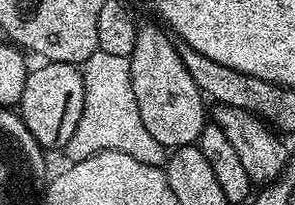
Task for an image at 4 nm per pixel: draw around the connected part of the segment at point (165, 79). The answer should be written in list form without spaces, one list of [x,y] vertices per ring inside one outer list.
[[[140,23],[136,32],[135,48],[129,57],[131,64],[131,82],[135,93],[135,100],[139,109],[139,116],[143,119],[143,126],[161,146],[166,148],[176,148],[179,146],[189,146],[196,143],[201,135],[203,127],[207,121],[207,107],[204,95],[193,81],[191,74],[187,72],[186,65],[183,64],[180,49],[171,42],[172,37],[158,24]]]

